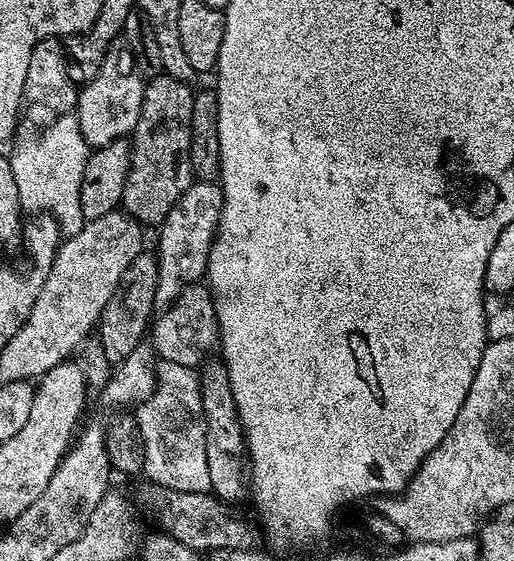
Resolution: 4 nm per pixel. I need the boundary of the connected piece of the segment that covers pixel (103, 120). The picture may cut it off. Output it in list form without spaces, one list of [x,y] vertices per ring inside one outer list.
[[[116,40],[108,48],[96,76],[79,89],[76,117],[84,140],[97,148],[112,144],[117,138],[133,135],[140,120],[140,108],[146,91],[144,79],[132,60],[132,52],[125,41]]]

